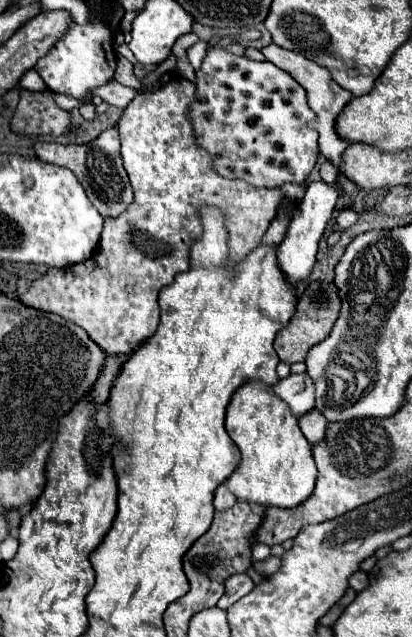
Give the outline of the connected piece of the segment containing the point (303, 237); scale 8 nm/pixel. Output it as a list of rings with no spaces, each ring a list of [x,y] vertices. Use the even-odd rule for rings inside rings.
[[[311,181],[307,185],[307,191],[305,191],[305,197],[303,201],[299,203],[299,211],[295,213],[289,229],[287,229],[287,235],[285,239],[281,241],[281,245],[277,247],[277,261],[279,261],[279,267],[283,269],[283,273],[287,275],[287,279],[291,283],[299,281],[299,279],[305,279],[311,269],[313,269],[313,263],[315,263],[315,255],[317,255],[317,243],[319,239],[323,237],[323,231],[327,227],[327,221],[331,219],[331,213],[335,209],[335,203],[337,203],[337,197],[339,197],[339,191],[335,185],[331,183],[325,183],[325,181]]]

